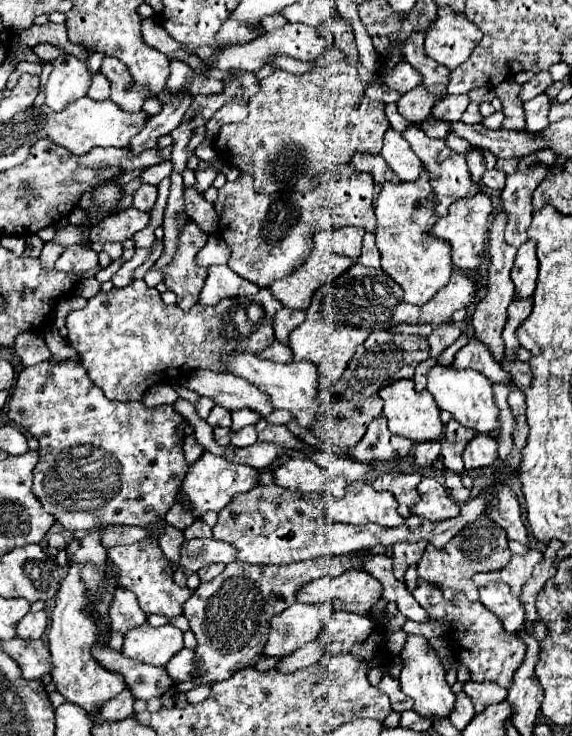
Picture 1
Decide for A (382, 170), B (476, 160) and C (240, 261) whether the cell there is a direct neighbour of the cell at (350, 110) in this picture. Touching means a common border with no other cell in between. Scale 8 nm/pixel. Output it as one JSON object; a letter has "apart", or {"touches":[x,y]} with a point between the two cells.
{"A":{"touches":[363,152]},"B":"apart","C":{"touches":[290,189]}}

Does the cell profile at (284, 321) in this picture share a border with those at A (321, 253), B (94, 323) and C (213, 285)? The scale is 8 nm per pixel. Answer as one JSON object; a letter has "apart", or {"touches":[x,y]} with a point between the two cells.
{"A":{"touches":[293,308]},"B":{"touches":[272,323]},"C":"apart"}

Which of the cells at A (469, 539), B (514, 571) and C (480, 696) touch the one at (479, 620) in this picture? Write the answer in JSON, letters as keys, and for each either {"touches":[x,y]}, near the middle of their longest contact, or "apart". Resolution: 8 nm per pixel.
{"A":{"touches":[444,596]},"B":"apart","C":{"touches":[491,682]}}

